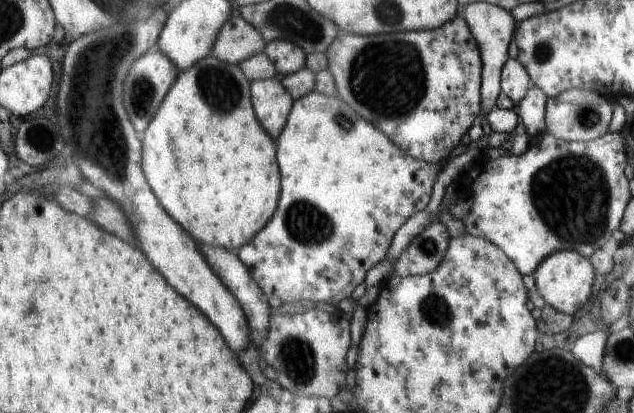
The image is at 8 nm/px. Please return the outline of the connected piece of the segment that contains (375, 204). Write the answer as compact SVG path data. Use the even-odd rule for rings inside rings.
M312 91L305 97L295 99L294 107L287 118L287 126L278 137L280 148L278 149L280 163L280 213L271 220L272 225L256 237L256 241L248 241L236 251L236 254L243 259L247 269L251 271L251 278L261 287L263 294L267 298L274 297L283 303L292 303L292 301L314 301L314 303L329 303L336 306L342 299L350 298L354 287L358 287L364 282L366 273L384 259L386 251L390 248L390 241L395 239L395 234L399 232L403 225L416 213L422 211L429 204L434 183L438 173L441 173L447 161L432 165L430 163L412 158L406 151L399 149L382 130L371 125L366 119L360 117L350 105L347 105L342 98L327 97L326 95Z

